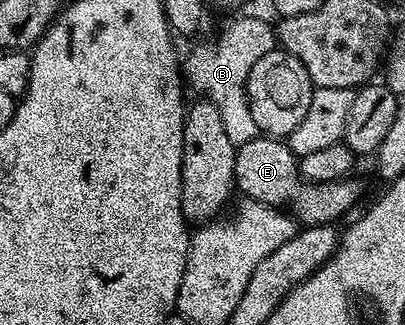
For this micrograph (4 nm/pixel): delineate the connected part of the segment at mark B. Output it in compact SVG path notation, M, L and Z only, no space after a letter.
M240 17L221 33L214 46L208 43L200 45L183 60L182 74L187 86L213 102L223 120L228 139L236 147L259 136L247 101L247 79L256 59L270 53L277 45L277 32L272 23L270 25L258 17Z

